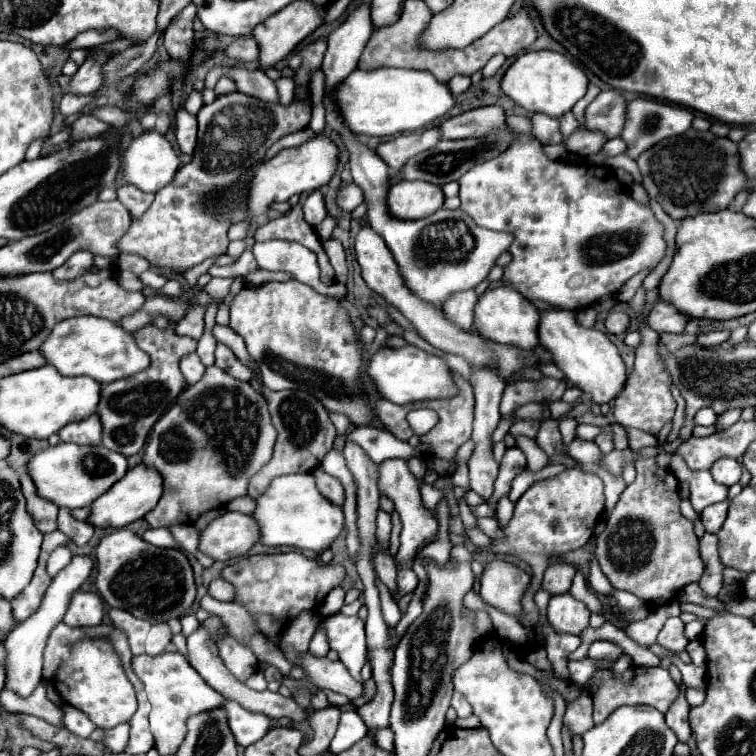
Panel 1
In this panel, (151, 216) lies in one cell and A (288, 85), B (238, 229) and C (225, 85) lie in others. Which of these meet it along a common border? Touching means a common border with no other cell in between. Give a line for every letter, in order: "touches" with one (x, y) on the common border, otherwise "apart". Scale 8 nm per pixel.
A: touches (286, 105)
B: touches (227, 232)
C: touches (227, 93)

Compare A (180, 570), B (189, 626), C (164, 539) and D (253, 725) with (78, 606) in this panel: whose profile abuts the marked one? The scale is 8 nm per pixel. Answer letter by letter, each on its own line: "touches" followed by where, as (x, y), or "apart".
A: touches (102, 598)
B: apart
C: apart
D: apart

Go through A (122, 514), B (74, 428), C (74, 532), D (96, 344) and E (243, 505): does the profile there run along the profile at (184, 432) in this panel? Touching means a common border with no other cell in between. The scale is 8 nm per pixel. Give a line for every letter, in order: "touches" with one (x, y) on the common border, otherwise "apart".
A: touches (162, 485)
B: apart
C: apart
D: apart
E: touches (233, 498)

